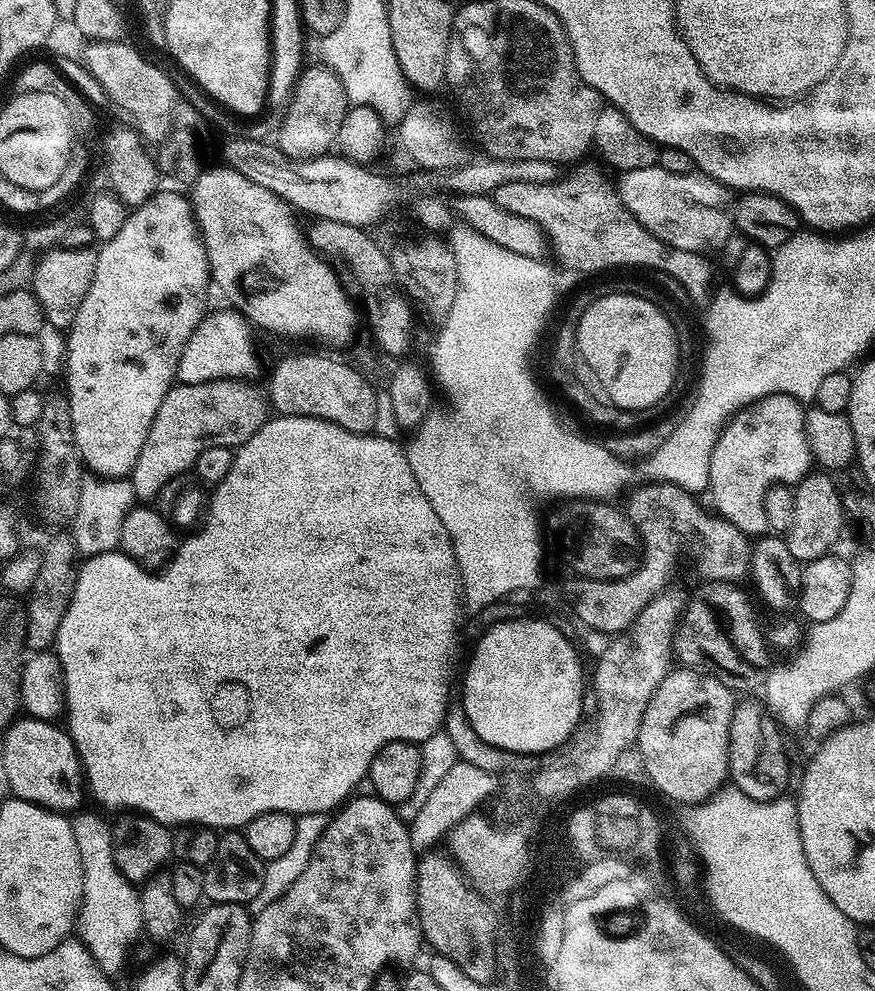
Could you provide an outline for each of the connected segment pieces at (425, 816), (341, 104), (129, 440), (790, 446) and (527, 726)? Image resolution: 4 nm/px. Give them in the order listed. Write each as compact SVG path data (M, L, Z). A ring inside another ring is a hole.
M457 759L454 766L434 786L429 798L419 808L418 814L409 823L411 848L418 854L427 853L440 838L443 839L448 832L459 824L465 816L471 815L477 805L485 803L488 795L498 792L499 780L495 773L481 770L468 762Z
M323 66L305 67L283 113L285 116L280 124L278 147L294 160L313 160L316 156L331 153L336 143L338 126L342 126L342 118L349 107L342 82L331 70Z
M157 191L145 204L133 207L128 213L122 230L114 238L103 241L102 247L96 253L96 269L90 282L90 290L86 290L86 298L82 298L82 306L78 306L72 327L67 329L68 336L68 405L72 419L72 433L76 448L80 451L83 467L89 473L101 478L124 478L131 473L134 462L142 450L142 442L146 442L146 434L150 434L150 426L154 422L154 414L158 414L158 406L162 406L162 398L177 383L176 371L182 358L182 350L190 338L198 322L206 314L204 303L208 300L208 284L210 288L210 269L208 255L204 249L204 239L200 236L200 225L196 221L196 213L192 201L180 192Z
M774 394L741 408L724 425L710 458L707 486L707 491L712 492L712 500L716 503L715 511L721 517L728 512L728 488L732 488L736 504L742 504L747 499L748 486L763 484L770 488L777 483L778 478L784 478L780 476L803 478L809 475L814 461L804 437L804 414L801 401L786 394ZM728 444L732 444L732 452L728 452Z
M494 628L481 638L480 648L472 652L472 672L465 674L462 691L466 718L478 738L502 750L529 754L545 754L573 739L576 711L584 704L586 672L584 676L583 666L576 664L575 646L560 640L558 632L554 628Z

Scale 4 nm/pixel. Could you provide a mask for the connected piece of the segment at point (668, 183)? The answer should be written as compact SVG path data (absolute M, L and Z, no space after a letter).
M657 164L621 173L616 185L623 205L669 248L708 254L721 249L734 232L733 191L701 172L671 174Z

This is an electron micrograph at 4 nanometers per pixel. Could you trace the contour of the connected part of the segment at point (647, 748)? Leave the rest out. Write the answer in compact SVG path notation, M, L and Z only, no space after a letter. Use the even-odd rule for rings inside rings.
M687 666L669 671L667 678L658 686L658 690L654 690L646 706L646 714L642 714L642 726L638 730L635 743L638 752L647 756L648 769L661 788L673 796L680 797L681 800L693 802L708 799L712 793L725 785L730 776L728 771L730 718L737 703L737 697L732 689L710 672Z

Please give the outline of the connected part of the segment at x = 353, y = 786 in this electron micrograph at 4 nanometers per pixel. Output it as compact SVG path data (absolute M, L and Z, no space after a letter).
M277 415L275 418L269 418L262 426L262 430L254 434L254 438L250 438L235 449L230 474L221 484L215 485L213 492L216 493L213 496L211 493L210 515L203 521L204 529L201 532L193 531L191 533L193 536L185 544L183 541L177 547L172 559L165 567L157 572L149 570L119 550L87 557L79 565L72 601L66 610L66 618L62 618L62 626L56 635L54 651L60 660L60 668L64 671L64 703L66 717L68 716L66 731L72 737L76 753L80 756L80 765L84 768L86 788L91 799L93 796L98 803L105 804L108 808L124 808L120 810L133 810L135 813L150 816L160 824L169 826L205 824L207 828L217 830L243 829L254 818L258 818L258 814L267 812L288 812L295 817L315 812L328 814L339 809L359 789L360 781L367 777L368 767L374 754L378 754L382 746L395 740L422 742L441 731L444 715L448 709L448 697L453 691L452 655L456 652L456 627L460 624L460 608L462 609L460 571L458 562L454 558L454 546L450 542L450 534L446 534L446 526L442 526L438 514L434 514L434 506L430 506L426 494L422 494L414 478L414 470L410 470L407 451L401 445L399 448L394 441L376 435L342 430L342 426L334 426L334 422L326 422L309 416Z

